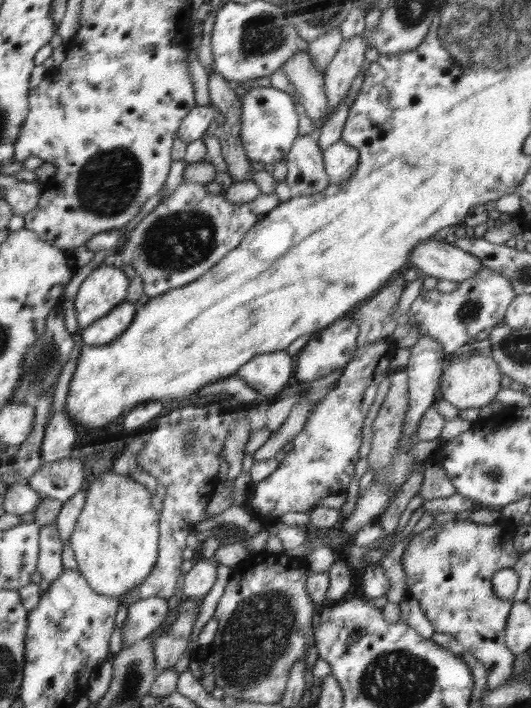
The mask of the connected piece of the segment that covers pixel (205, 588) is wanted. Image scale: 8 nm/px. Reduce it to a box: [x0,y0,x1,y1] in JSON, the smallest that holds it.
[181,558,217,598]

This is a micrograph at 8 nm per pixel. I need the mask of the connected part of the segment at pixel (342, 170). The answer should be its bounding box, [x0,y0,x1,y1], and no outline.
[323,139,359,184]

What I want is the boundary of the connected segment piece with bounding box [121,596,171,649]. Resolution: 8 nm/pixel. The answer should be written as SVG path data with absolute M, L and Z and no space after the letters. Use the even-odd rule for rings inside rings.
M152 596L138 600L128 607L126 621L122 625L122 649L144 640L165 620L168 608L166 598Z

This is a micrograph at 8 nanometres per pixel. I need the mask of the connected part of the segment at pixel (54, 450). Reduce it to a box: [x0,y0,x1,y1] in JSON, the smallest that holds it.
[41,409,76,465]

